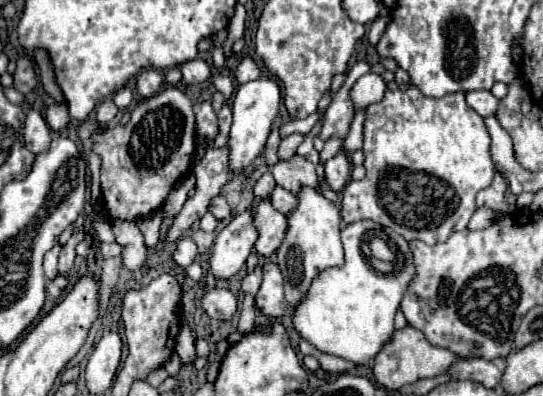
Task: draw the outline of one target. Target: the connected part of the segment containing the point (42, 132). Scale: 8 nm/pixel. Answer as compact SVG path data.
M30 109L26 115L26 121L24 121L24 143L26 143L26 147L34 155L44 153L44 149L48 149L48 145L52 141L50 133L52 131L46 125L44 117L36 109Z

